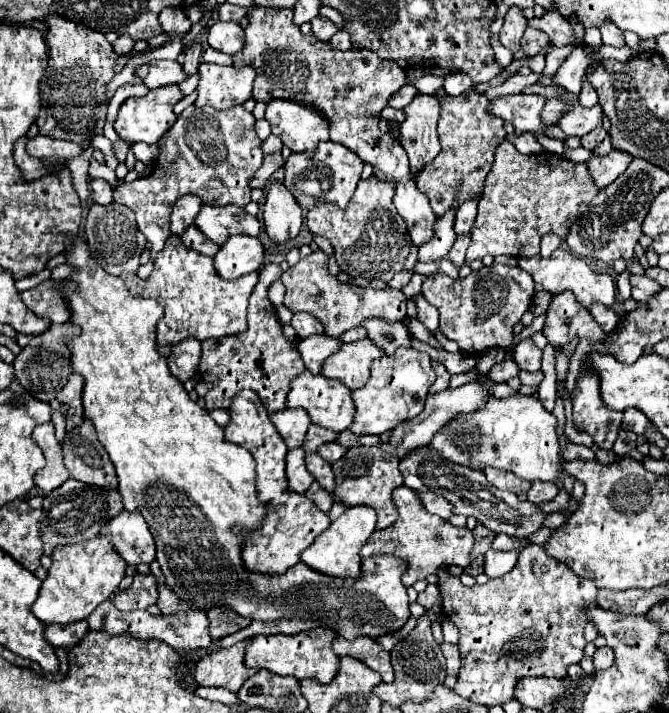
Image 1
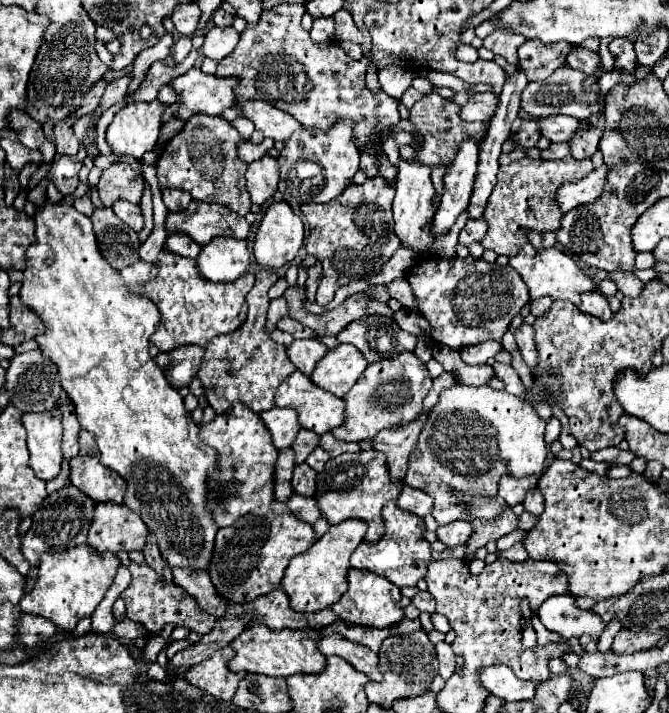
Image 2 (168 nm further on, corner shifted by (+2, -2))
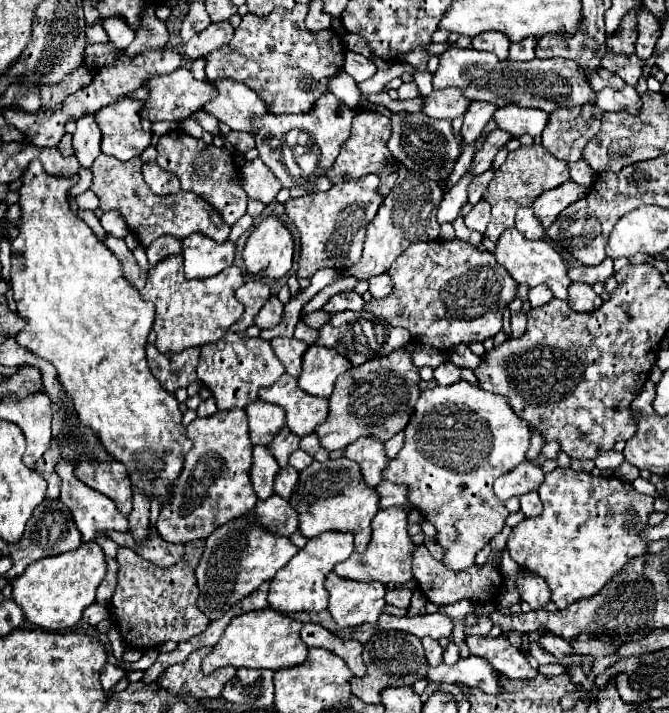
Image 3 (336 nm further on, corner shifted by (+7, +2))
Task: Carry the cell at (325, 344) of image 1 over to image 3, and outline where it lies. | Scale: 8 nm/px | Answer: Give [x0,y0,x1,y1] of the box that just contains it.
[270,337,308,377]

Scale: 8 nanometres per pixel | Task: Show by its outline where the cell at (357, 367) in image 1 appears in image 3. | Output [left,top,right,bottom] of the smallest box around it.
[298,345,350,397]

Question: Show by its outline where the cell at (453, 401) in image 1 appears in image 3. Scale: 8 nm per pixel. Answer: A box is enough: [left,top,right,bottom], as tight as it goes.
[344,437,388,487]

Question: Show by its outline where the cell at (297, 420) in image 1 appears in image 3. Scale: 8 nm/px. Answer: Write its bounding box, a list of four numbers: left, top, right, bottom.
[246,399,284,445]

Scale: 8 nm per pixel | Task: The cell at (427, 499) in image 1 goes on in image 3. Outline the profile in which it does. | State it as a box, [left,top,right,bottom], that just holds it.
[374,481,406,509]

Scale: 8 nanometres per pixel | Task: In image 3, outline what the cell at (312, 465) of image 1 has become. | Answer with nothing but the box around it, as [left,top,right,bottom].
[274,465,298,499]

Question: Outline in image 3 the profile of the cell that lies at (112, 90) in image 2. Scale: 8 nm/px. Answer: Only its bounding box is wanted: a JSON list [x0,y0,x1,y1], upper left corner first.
[74,117,100,169]

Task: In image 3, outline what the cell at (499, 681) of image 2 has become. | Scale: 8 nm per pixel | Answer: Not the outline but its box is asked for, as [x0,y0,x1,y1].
[426,655,498,693]

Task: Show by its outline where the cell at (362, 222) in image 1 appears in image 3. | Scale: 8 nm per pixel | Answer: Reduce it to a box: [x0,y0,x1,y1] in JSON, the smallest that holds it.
[284,175,382,277]

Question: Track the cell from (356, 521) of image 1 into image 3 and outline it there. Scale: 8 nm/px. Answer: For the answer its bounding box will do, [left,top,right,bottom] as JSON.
[268,533,354,613]

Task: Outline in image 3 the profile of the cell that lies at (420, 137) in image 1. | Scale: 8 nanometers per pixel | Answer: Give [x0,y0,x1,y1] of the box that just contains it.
[344,171,444,279]

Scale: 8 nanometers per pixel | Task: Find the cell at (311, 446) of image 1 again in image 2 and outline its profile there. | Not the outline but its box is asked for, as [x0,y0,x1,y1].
[291,429,319,463]

